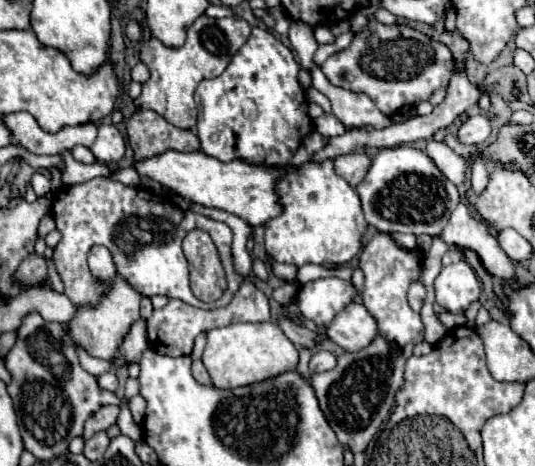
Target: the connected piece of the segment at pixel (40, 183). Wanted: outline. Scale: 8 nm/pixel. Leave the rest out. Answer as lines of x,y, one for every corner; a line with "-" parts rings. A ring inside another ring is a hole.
35,173
35,175
31,177
31,185
33,185
33,189
35,189
37,195
47,195
47,193
51,191
51,181
49,181
49,177
45,177
45,175
41,175
41,173

